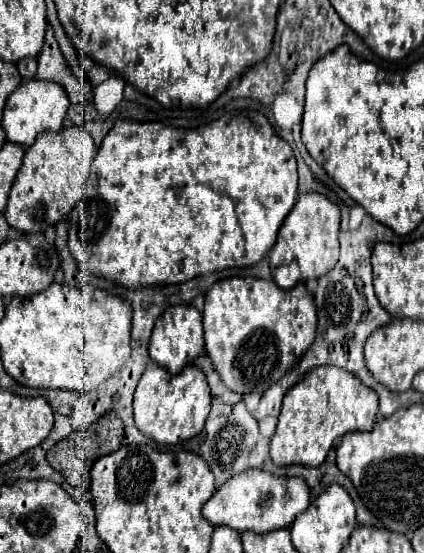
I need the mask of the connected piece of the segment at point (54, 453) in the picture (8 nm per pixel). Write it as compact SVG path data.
M108 412L98 422L90 424L86 430L72 432L68 438L54 444L48 450L48 464L56 472L60 472L68 484L86 490L86 488L90 488L90 470L92 470L92 464L96 462L96 458L116 452L120 448L122 440L124 440L124 424L116 414Z

